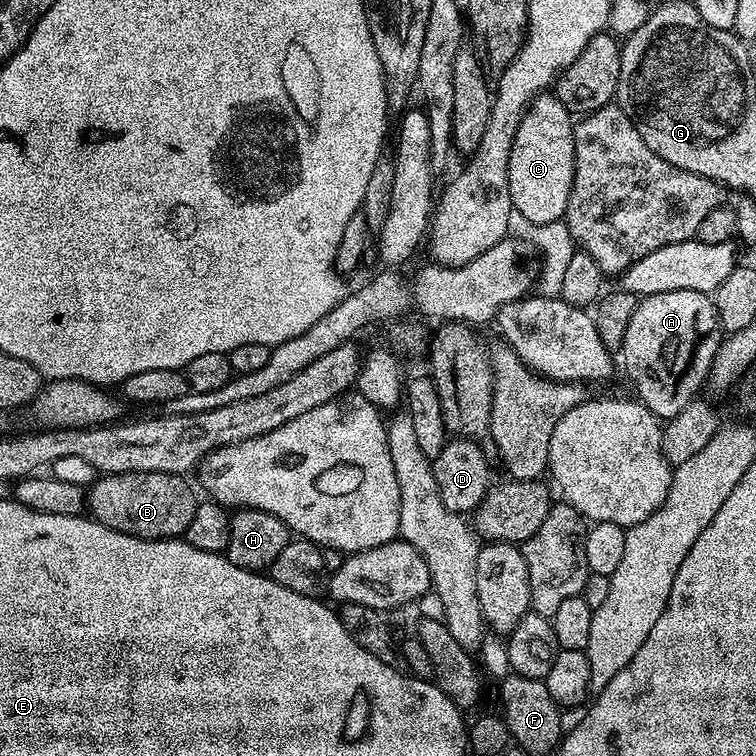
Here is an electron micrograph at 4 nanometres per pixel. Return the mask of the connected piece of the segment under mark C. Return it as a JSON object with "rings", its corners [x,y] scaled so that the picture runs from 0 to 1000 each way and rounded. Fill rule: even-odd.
{"rings":[[[733,124],[704,131],[693,147],[675,198],[672,239],[677,274],[704,296],[733,295],[745,287],[759,235],[759,155]]]}

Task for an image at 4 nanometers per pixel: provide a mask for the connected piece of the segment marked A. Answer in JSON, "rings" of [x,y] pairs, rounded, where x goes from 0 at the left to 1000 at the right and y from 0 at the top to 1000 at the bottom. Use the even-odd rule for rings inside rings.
{"rings":[[[886,384],[878,389],[851,393],[836,411],[823,456],[825,487],[841,512],[840,522],[847,533],[853,534],[874,557],[890,556],[910,533],[922,528],[925,519],[921,517],[933,512],[937,491],[942,487],[954,448],[952,423],[947,419],[947,405],[938,388]]]}

